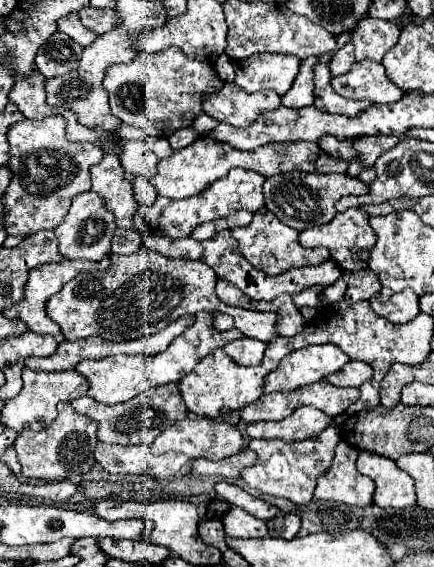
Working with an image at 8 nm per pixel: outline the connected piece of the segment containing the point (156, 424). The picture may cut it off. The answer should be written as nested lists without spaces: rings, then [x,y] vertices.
[[[177,384],[157,386],[153,390],[145,390],[123,404],[107,406],[107,404],[93,400],[91,396],[81,396],[81,398],[73,400],[71,406],[79,414],[95,420],[99,424],[97,438],[101,442],[109,442],[109,444],[145,444],[145,446],[151,446],[157,434],[161,434],[165,428],[173,426],[177,420],[187,416],[187,408],[185,408],[185,402],[181,402],[181,394],[177,390]]]

